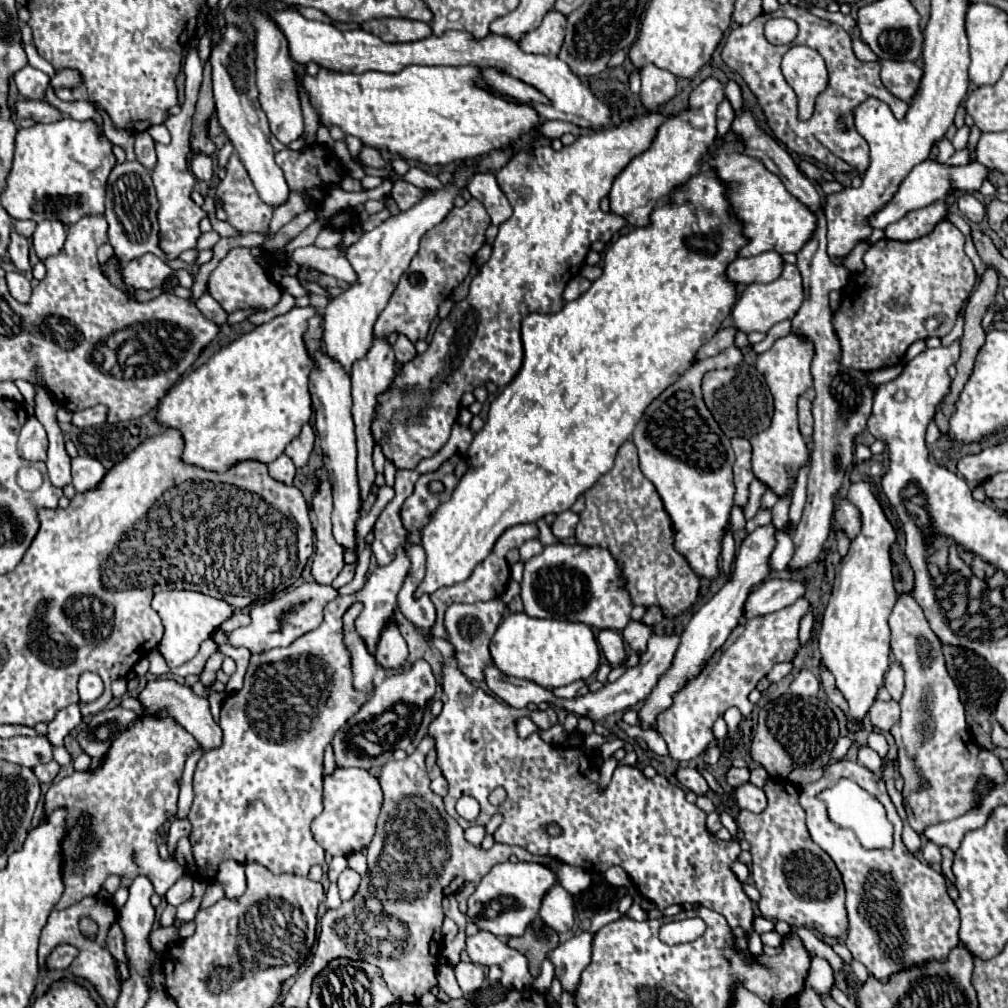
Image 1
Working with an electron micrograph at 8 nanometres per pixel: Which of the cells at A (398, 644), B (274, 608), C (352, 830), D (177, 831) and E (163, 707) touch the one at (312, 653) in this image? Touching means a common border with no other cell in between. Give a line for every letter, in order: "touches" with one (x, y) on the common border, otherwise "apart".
A: touches (380, 633)
B: touches (301, 635)
C: touches (316, 816)
D: touches (190, 824)
E: touches (221, 739)

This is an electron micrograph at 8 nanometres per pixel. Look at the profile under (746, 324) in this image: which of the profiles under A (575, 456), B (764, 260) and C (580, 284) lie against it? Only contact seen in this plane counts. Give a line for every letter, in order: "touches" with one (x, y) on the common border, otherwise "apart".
A: touches (733, 304)
B: touches (769, 281)
C: apart

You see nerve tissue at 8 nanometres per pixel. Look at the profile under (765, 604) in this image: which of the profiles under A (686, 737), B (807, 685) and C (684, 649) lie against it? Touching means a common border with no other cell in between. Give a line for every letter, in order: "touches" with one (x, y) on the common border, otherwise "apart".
A: touches (776, 610)
B: apart
C: touches (748, 596)

